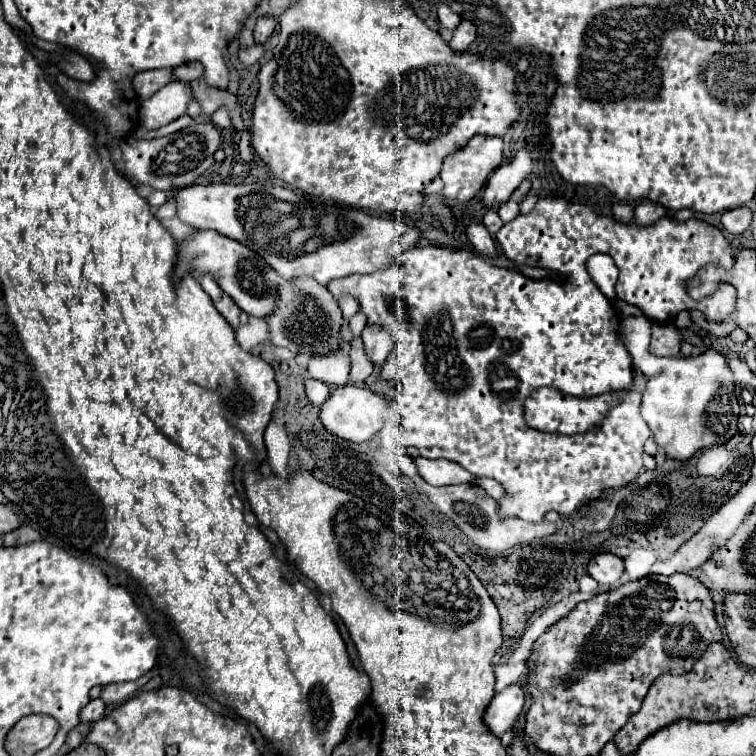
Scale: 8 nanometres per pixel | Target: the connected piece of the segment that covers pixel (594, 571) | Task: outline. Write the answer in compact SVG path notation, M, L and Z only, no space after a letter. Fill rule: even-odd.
M597 553L589 561L587 571L601 585L613 585L625 573L625 565L623 565L623 559L613 553Z

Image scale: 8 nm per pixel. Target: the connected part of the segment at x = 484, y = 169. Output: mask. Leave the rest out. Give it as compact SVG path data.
M475 135L463 149L453 153L451 157L445 157L445 163L441 169L441 179L445 183L443 195L455 201L473 199L487 183L487 177L501 165L501 159L503 159L503 139L501 137Z

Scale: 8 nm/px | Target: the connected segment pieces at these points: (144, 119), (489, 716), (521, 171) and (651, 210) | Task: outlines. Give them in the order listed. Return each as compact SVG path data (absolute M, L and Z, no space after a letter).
M171 81L139 105L139 123L145 129L157 129L175 121L185 115L191 97L191 89L185 81Z
M519 685L505 687L501 693L497 693L491 699L491 703L483 715L487 729L491 733L495 733L497 737L501 737L517 721L519 713L523 711L523 703L525 703L525 693Z
M521 149L511 163L501 165L491 175L491 179L485 187L485 195L481 199L481 205L485 209L493 209L495 205L505 203L511 197L511 193L519 187L519 183L531 173L531 169L533 169L533 159L531 159L529 151Z
M639 203L635 207L635 221L637 225L649 227L653 223L657 223L661 217L665 217L667 211L661 205L651 205L651 203Z

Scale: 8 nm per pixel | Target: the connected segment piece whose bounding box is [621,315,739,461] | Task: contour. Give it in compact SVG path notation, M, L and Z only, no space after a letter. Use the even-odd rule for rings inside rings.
M646 316L629 317L621 321L621 341L633 357L633 365L647 377L647 389L641 401L641 415L653 431L655 443L677 461L691 459L699 449L727 443L729 437L717 435L715 417L735 415L739 409L735 397L733 373L727 361L717 351L709 349L699 357L657 357L649 352L651 321Z

